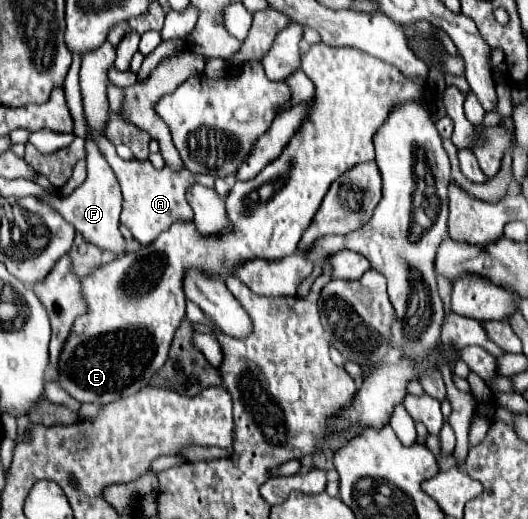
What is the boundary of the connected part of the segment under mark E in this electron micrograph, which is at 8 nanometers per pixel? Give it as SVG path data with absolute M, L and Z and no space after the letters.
M316 43L310 45L306 53L302 53L302 71L314 83L310 111L306 113L298 131L286 143L284 151L272 163L268 163L254 179L236 181L236 185L232 187L226 199L226 211L234 223L232 233L204 237L196 231L194 223L182 223L180 227L172 227L172 231L164 231L164 235L160 235L160 239L156 239L152 247L142 247L136 253L126 253L124 257L114 259L80 279L86 313L76 317L70 329L70 335L60 353L56 377L56 383L70 397L80 403L106 405L122 397L134 395L144 385L148 385L152 375L164 365L174 331L186 315L186 299L180 287L180 279L184 279L184 271L188 267L200 267L202 271L226 277L238 263L250 259L274 261L292 255L332 181L358 163L374 161L372 137L386 123L390 111L406 101L418 101L424 109L430 107L426 83L420 83L420 79L406 79L396 67L388 67L388 63L380 59L362 55L362 51L352 51L344 47L334 49L324 43Z

